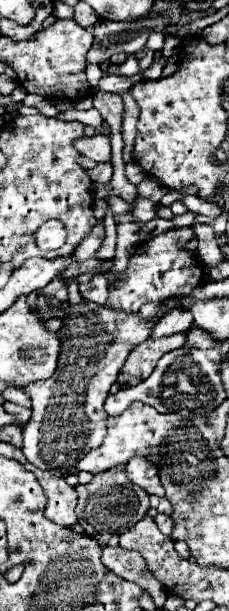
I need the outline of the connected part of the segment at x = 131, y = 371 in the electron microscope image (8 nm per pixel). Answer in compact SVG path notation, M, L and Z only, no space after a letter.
M175 333L169 337L161 337L161 339L151 340L141 343L139 347L135 347L129 353L129 359L125 361L121 373L119 373L119 383L121 387L133 387L137 383L141 383L143 379L147 379L153 371L153 367L157 365L159 357L165 351L173 351L185 345L185 333Z

